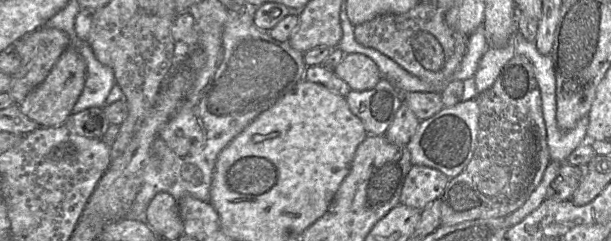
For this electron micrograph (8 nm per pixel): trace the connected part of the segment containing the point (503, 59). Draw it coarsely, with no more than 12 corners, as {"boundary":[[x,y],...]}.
{"boundary":[[514,35],[489,48],[473,76],[478,94],[492,86],[515,55]]}

